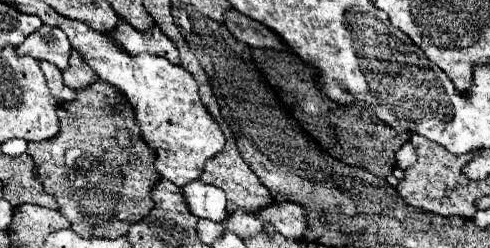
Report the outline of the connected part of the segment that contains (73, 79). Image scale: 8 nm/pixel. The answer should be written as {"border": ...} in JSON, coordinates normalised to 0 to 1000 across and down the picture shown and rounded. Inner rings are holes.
{"border":[[[149,198],[141,230],[141,270],[129,286],[129,327],[141,359],[169,359],[202,327],[202,302],[173,254],[173,238],[165,238],[161,206]]]}

